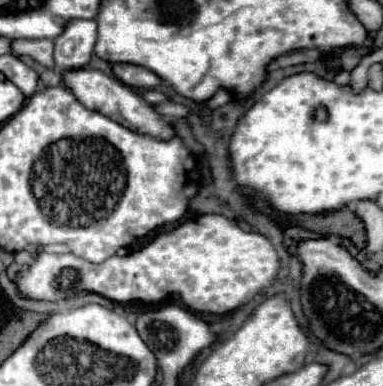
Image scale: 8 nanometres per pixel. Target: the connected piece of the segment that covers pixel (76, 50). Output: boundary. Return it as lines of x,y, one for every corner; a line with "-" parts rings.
70,20
54,40
54,60
58,72
88,66
96,42
96,20

